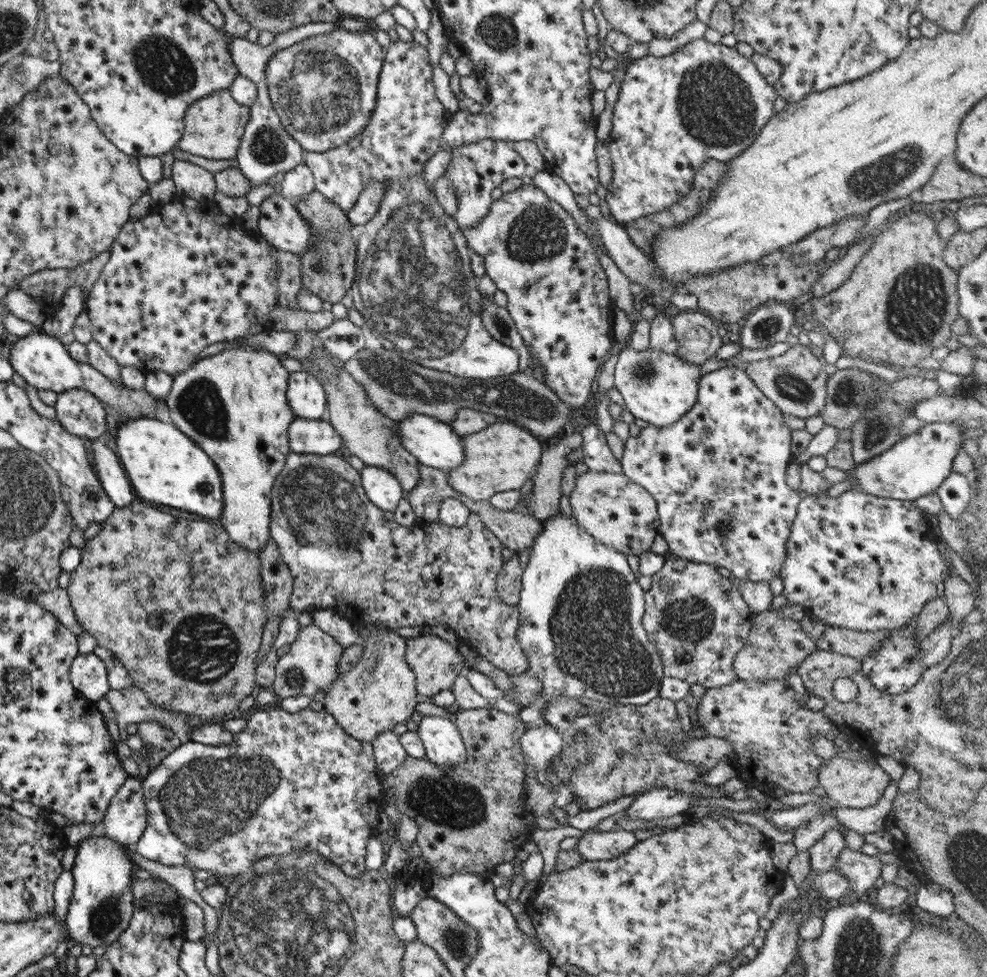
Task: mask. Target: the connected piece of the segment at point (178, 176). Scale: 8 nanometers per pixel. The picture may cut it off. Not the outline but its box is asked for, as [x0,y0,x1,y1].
[170,159,216,199]

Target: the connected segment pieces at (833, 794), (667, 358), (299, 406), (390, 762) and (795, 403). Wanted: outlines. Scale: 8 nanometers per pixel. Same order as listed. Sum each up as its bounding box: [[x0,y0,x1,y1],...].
[[817,756,890,808],[613,344,701,428],[286,371,326,420],[370,730,407,774],[745,343,826,419]]

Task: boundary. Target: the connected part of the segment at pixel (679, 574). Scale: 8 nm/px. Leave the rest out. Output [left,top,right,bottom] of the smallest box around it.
[641,556,753,689]

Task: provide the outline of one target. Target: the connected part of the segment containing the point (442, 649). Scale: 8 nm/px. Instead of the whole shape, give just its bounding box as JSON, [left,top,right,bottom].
[405,635,465,696]

